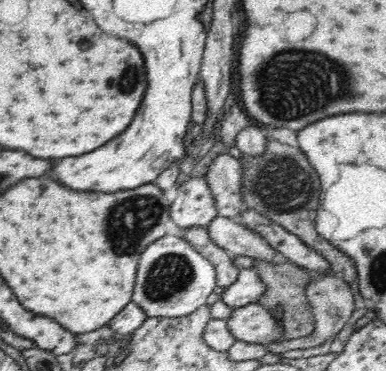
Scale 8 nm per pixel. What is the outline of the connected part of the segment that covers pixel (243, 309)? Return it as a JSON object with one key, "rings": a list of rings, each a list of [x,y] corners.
{"rings":[[[252,303],[235,308],[225,320],[235,340],[258,345],[285,341],[282,326],[275,324],[275,318],[260,304]]]}

